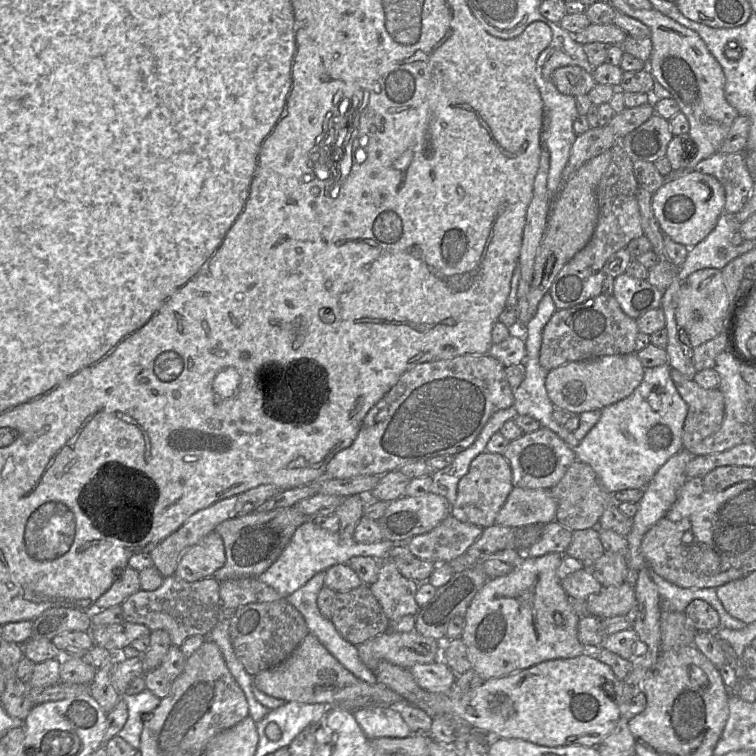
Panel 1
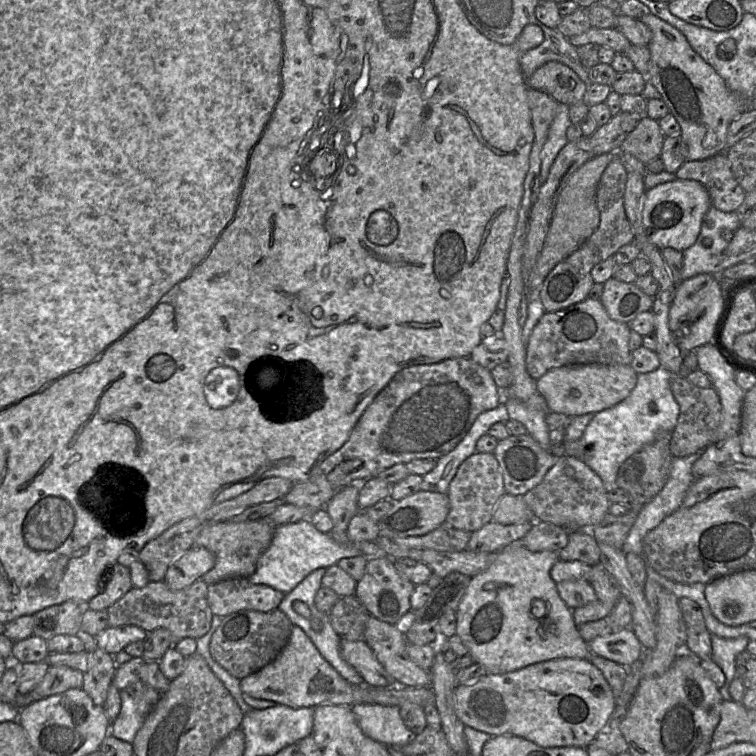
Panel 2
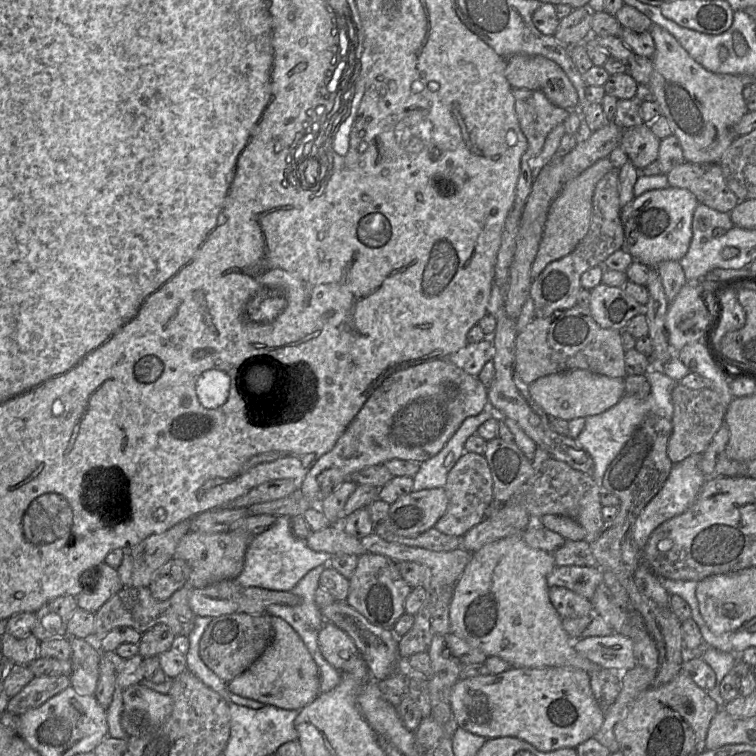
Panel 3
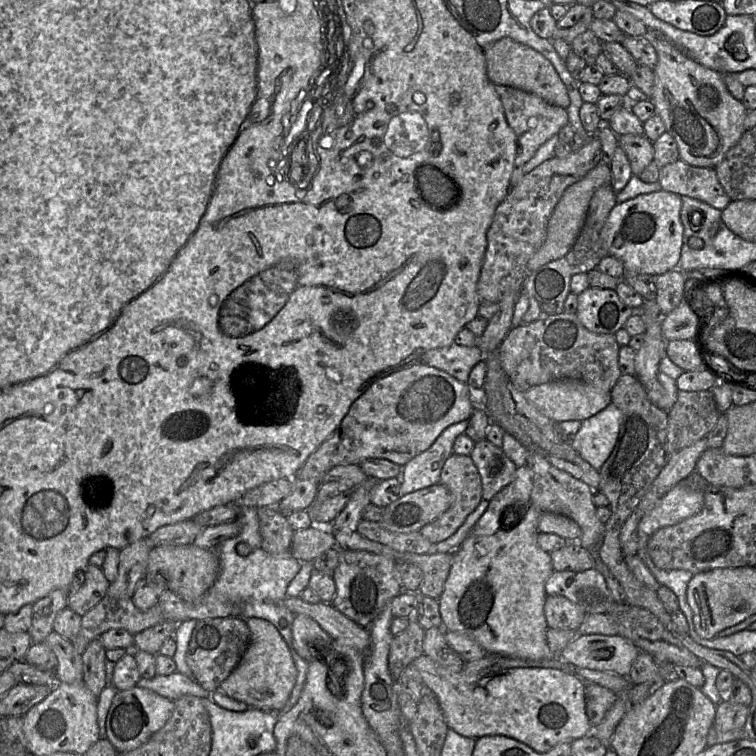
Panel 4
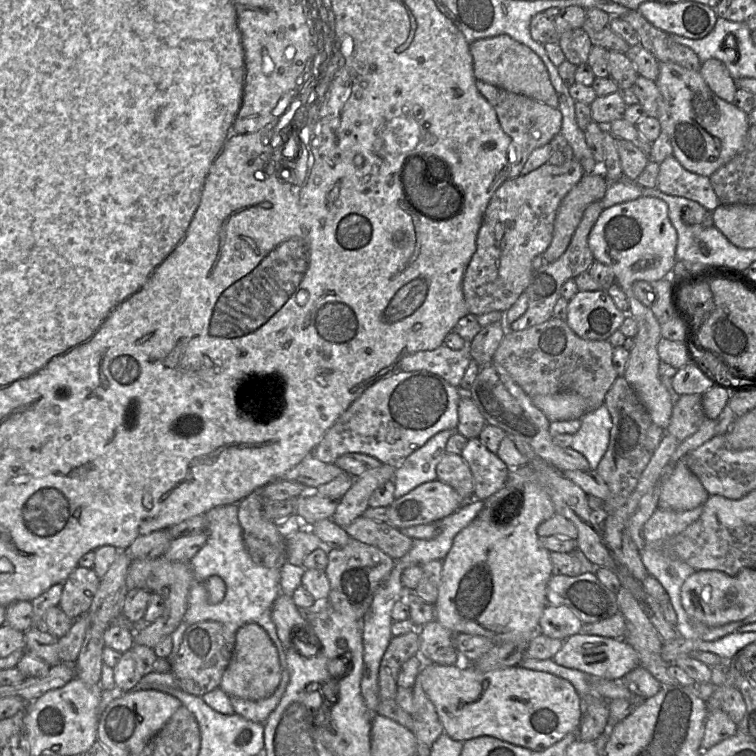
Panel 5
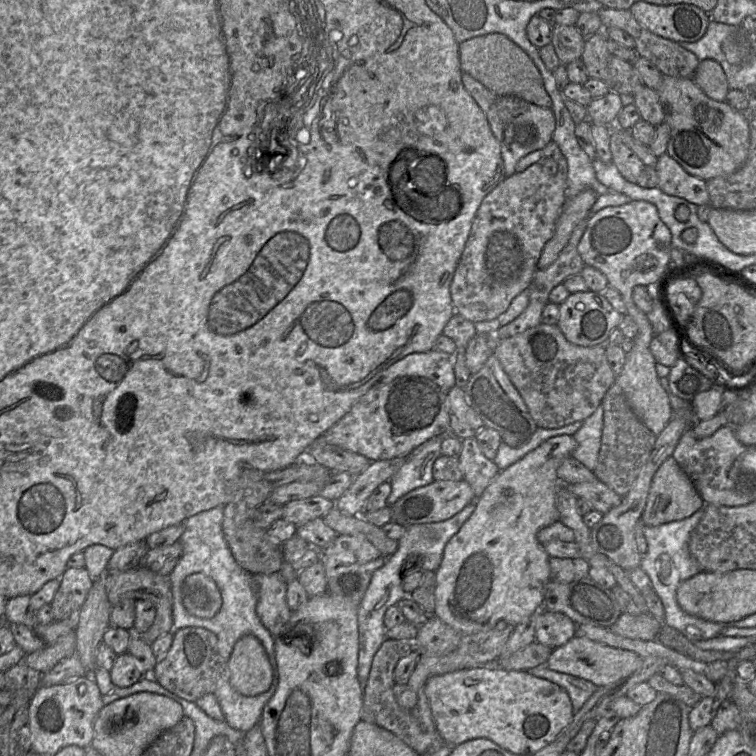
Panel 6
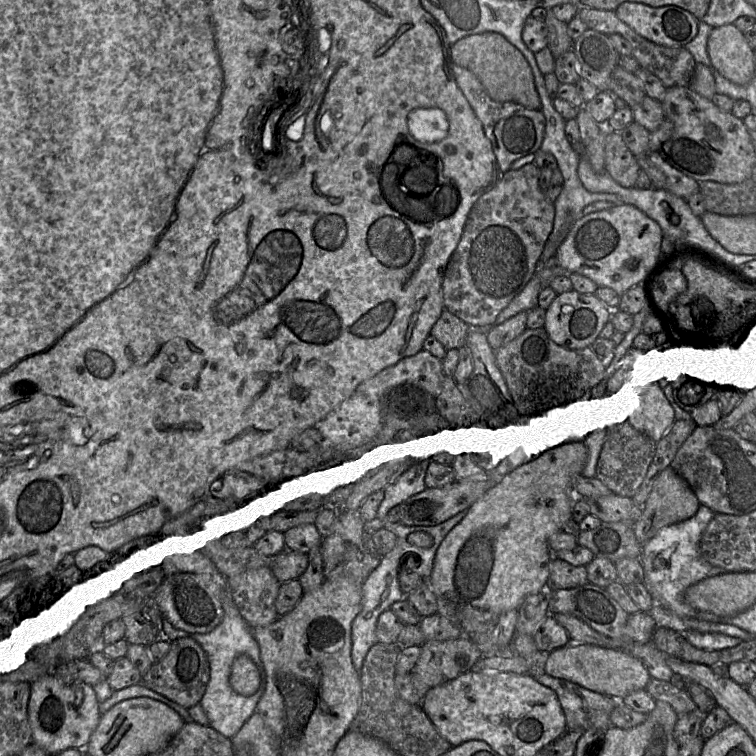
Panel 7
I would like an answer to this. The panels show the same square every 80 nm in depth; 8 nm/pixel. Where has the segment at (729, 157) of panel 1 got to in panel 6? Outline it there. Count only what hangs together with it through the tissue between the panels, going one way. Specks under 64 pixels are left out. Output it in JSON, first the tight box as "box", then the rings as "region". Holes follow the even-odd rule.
{"box":[656,154,709,206],"region":[[[663,154],[657,158],[656,172],[658,176],[658,188],[665,194],[676,196],[687,200],[697,206],[709,204],[709,194],[706,187],[706,180],[687,173],[672,157]]]}

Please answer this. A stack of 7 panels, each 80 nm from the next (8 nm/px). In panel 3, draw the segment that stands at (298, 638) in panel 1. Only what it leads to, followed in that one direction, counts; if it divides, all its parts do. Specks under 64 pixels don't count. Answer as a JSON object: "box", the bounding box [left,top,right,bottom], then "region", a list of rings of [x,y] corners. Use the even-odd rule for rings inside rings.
{"box":[199,613,272,683],"region":[[[233,613],[212,618],[200,642],[199,656],[222,681],[229,683],[246,671],[264,652],[272,639],[271,615]]]}

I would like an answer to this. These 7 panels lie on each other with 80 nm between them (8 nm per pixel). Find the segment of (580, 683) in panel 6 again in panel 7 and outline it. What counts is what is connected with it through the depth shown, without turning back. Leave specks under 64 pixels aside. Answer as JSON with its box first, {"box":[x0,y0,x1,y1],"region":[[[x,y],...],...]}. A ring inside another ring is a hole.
{"box":[533,673,623,733],"region":[[[546,673],[533,678],[556,693],[565,716],[566,731],[586,731],[595,728],[604,733],[612,726],[612,710],[623,700],[588,690]]]}

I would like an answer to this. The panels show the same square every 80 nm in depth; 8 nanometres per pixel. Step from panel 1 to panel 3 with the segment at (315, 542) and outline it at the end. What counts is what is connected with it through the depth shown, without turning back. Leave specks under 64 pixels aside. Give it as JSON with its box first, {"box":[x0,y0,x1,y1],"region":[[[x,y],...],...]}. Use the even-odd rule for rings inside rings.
{"box":[235,516,331,591],"region":[[[279,516],[271,527],[252,535],[245,554],[244,567],[235,580],[244,587],[291,591],[310,570],[326,565],[331,556],[329,553],[310,549],[305,539],[295,536],[292,532],[289,517]]]}

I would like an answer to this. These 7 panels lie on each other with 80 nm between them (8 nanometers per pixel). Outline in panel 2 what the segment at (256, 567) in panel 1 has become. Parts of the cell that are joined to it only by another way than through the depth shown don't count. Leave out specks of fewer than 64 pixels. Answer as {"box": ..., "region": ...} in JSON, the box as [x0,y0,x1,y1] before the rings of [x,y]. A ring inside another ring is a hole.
{"box":[194,518,275,585],"region":[[[268,518],[246,522],[223,521],[205,527],[196,538],[194,547],[204,547],[212,552],[215,564],[200,579],[213,585],[225,579],[251,576],[256,570],[259,557],[270,545],[275,528]]]}

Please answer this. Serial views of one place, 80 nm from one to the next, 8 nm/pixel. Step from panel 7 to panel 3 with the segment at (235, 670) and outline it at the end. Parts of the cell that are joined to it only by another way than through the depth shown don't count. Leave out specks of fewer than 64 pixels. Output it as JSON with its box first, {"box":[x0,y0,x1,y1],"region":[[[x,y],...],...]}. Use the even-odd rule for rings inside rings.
{"box":[227,616,320,710],"region":[[[271,616],[272,639],[262,655],[242,674],[227,684],[229,691],[264,705],[285,710],[301,709],[320,693],[319,668],[305,643],[285,620]]]}

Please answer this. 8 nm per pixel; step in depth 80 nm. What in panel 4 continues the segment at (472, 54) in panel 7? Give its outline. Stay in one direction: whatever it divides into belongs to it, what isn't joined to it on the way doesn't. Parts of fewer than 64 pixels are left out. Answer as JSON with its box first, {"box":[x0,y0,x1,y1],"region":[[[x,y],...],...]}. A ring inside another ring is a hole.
{"box":[484,38,569,109],"region":[[[502,38],[484,48],[484,55],[487,76],[494,85],[513,87],[535,94],[549,104],[565,109],[569,106],[567,87],[551,62],[539,52],[511,38]]]}

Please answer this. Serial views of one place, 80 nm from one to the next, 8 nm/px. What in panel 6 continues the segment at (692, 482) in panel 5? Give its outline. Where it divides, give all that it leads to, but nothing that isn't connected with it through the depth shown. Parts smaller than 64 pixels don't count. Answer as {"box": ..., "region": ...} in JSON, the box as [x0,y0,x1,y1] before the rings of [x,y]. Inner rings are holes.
{"box":[640,457,705,526],"region":[[[669,457],[661,464],[652,478],[640,521],[645,526],[659,526],[688,518],[705,505],[690,478],[676,460]]]}

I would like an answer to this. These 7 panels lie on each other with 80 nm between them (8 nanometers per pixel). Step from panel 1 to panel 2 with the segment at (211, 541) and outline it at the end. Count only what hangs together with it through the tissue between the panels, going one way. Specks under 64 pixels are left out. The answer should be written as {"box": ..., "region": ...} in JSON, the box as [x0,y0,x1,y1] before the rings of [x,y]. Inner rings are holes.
{"box":[163,547,215,590],"region":[[[192,547],[179,556],[167,569],[163,581],[171,590],[181,590],[213,568],[215,556],[204,547]]]}

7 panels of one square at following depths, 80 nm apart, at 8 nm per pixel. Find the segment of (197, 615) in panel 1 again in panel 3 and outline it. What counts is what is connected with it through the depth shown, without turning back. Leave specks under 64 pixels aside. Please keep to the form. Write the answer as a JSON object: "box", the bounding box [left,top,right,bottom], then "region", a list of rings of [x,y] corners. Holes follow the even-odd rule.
{"box":[93,586,196,639],"region":[[[184,586],[169,598],[157,600],[152,597],[148,587],[124,587],[95,612],[95,636],[93,639],[97,639],[118,627],[130,627],[143,634],[157,624],[169,626],[175,636],[188,636],[196,619],[196,615],[189,605],[192,590],[189,586]]]}

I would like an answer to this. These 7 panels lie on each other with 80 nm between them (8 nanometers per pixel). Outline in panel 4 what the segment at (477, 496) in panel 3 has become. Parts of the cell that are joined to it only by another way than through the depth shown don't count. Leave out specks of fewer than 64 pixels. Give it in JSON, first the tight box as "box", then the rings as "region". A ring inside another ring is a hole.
{"box":[419,454,482,543],"region":[[[452,454],[441,469],[441,480],[452,495],[449,509],[435,521],[422,527],[419,532],[432,543],[438,543],[453,535],[482,501],[481,477],[470,455]]]}

